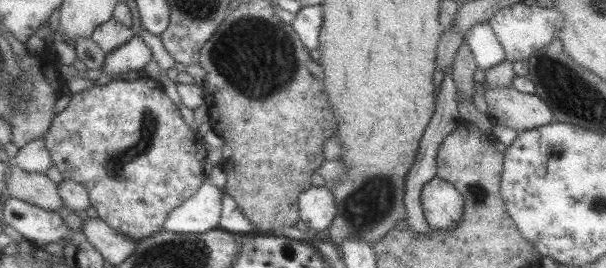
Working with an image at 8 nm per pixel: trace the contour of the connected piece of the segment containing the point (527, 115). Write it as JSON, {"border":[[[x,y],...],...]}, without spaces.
{"border":[[[511,85],[500,89],[485,89],[485,115],[493,125],[508,127],[519,133],[548,125],[553,121],[551,109],[534,94],[521,93]]]}

